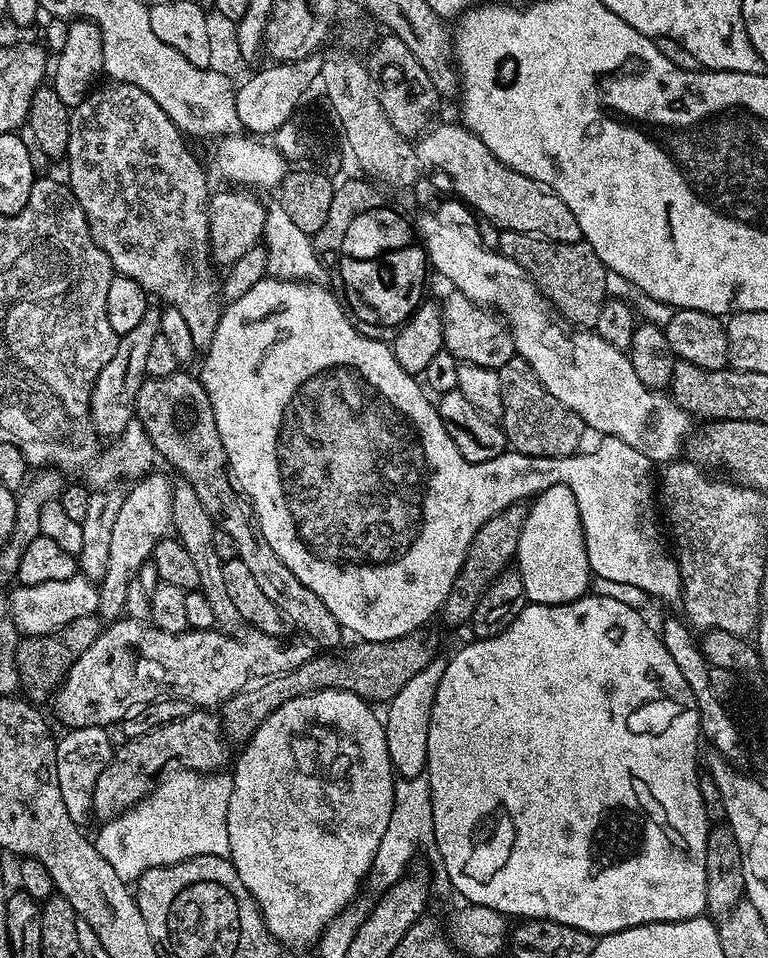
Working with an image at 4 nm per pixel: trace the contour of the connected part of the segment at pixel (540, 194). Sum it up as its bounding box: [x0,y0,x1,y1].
[415,123,581,244]

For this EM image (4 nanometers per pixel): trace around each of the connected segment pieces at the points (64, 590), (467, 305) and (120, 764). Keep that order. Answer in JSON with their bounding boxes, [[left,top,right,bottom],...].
[[6,574,99,636],[442,290,516,370],[92,710,229,822]]

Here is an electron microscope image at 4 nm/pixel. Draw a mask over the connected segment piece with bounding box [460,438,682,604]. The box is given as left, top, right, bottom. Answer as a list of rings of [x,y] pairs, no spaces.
[[[604,438],[599,442],[600,448],[593,452],[584,450],[570,456],[527,456],[506,450],[490,462],[475,464],[461,458],[460,504],[468,504],[468,512],[476,512],[476,500],[480,502],[484,512],[476,512],[476,525],[481,528],[511,504],[535,498],[552,486],[567,484],[577,499],[585,536],[592,538],[596,532],[596,552],[594,548],[594,554],[589,555],[591,575],[636,586],[649,597],[657,596],[668,604],[675,600],[677,603],[682,596],[680,565],[660,537],[662,520],[654,495],[653,461],[621,440]]]

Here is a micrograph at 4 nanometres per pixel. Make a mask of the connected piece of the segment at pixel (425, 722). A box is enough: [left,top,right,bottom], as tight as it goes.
[386,658,448,780]

